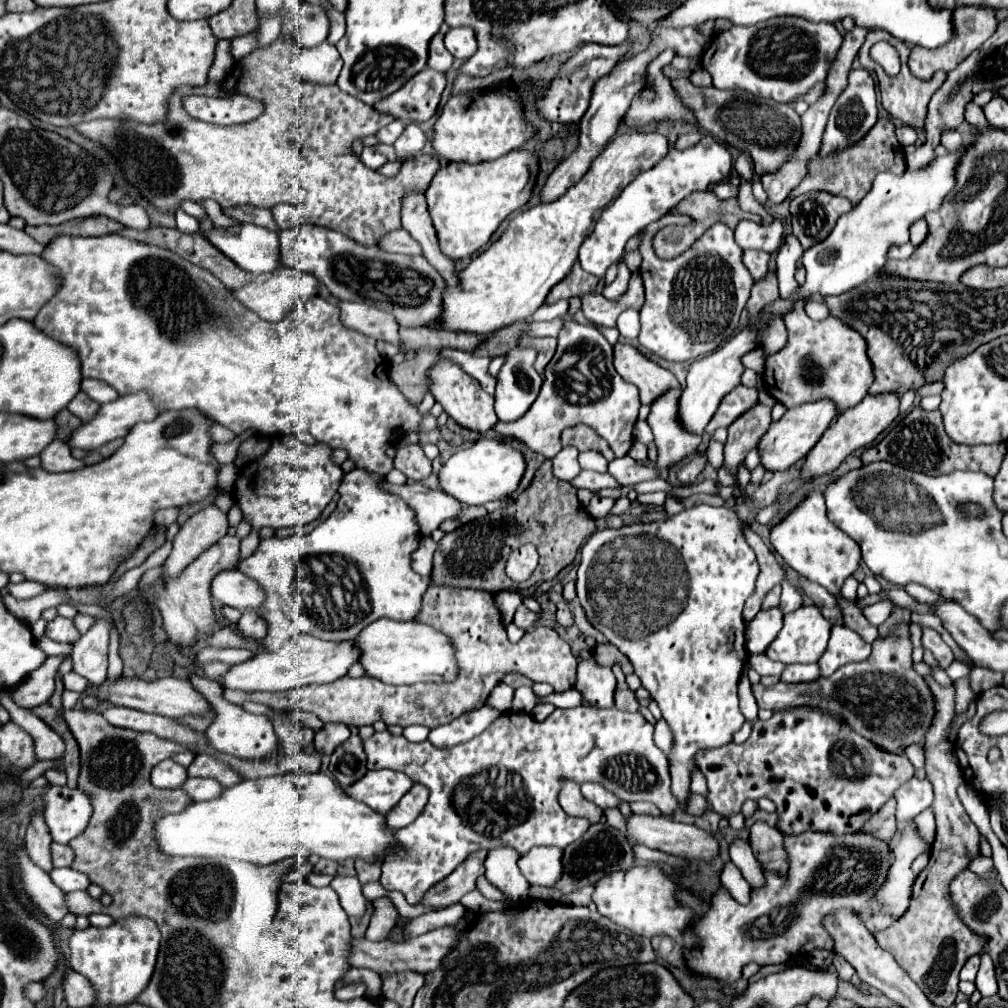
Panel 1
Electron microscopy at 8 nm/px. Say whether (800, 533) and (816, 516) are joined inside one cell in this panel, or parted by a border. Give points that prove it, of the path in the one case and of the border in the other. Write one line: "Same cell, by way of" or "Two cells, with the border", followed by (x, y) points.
Same cell, by way of (800, 532)

